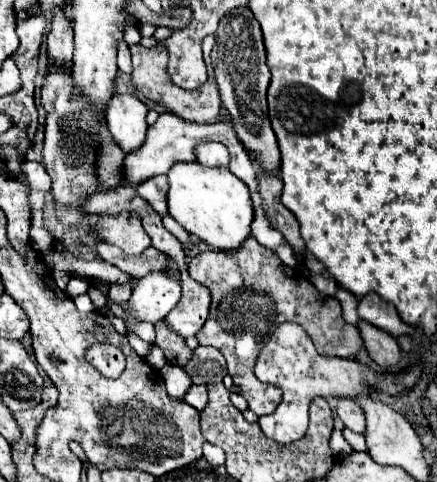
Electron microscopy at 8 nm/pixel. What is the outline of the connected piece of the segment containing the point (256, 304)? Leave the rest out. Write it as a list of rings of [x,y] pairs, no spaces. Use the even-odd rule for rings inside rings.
[[[254,238],[236,250],[220,252],[206,250],[192,256],[188,270],[196,282],[204,284],[212,292],[212,306],[206,324],[200,328],[196,338],[200,344],[214,346],[222,352],[228,362],[228,374],[234,384],[242,388],[242,396],[258,416],[272,414],[282,401],[282,390],[274,385],[262,384],[254,376],[254,364],[260,346],[268,342],[268,334],[286,320],[302,324],[312,338],[316,350],[326,356],[352,358],[362,348],[362,338],[356,326],[344,322],[340,302],[334,296],[320,294],[316,286],[302,278],[294,268],[282,264],[274,250],[258,244]]]

